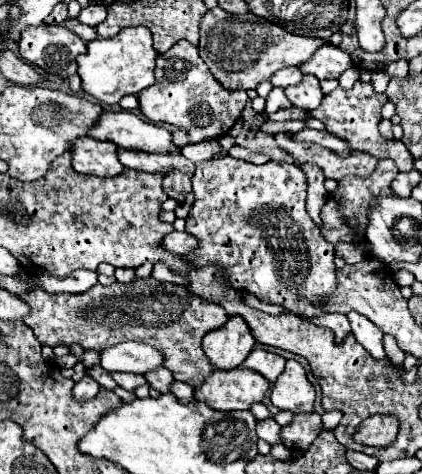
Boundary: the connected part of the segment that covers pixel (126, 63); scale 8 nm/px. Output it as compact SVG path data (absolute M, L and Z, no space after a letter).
M142 26L124 28L114 38L96 38L88 42L88 52L78 56L78 76L82 78L82 88L102 104L116 104L126 94L138 94L154 84L156 56L150 30Z

